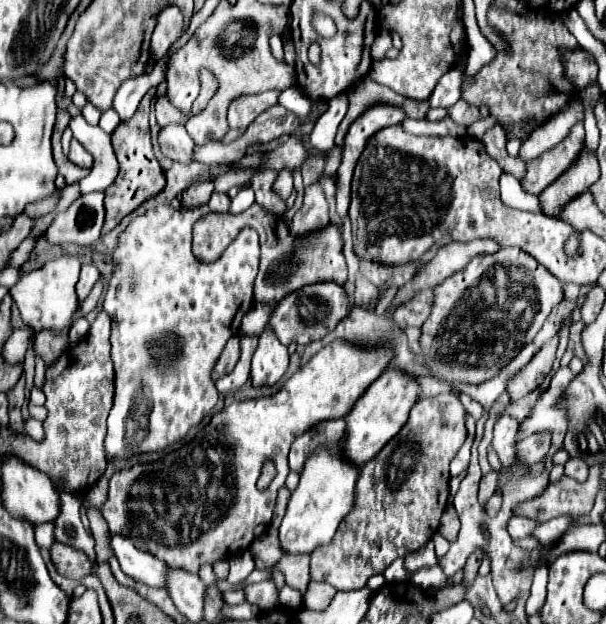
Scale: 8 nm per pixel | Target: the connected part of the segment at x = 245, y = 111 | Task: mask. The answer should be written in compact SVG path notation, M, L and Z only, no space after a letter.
M267 91L259 97L245 97L243 101L235 101L235 105L229 109L229 127L249 127L255 117L277 103L275 97L279 97L277 91Z

